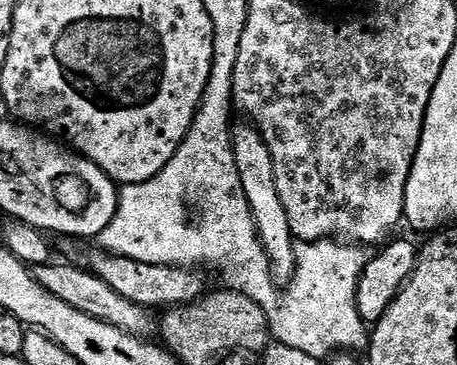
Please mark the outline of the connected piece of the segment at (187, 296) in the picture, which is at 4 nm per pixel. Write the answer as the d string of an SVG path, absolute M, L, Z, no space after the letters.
M94 249L89 255L88 270L99 276L119 297L127 297L135 305L148 309L168 308L170 305L192 303L206 294L205 279L200 270L192 267L172 267L171 265L147 265L147 261L131 261L131 257L119 257L110 251Z

